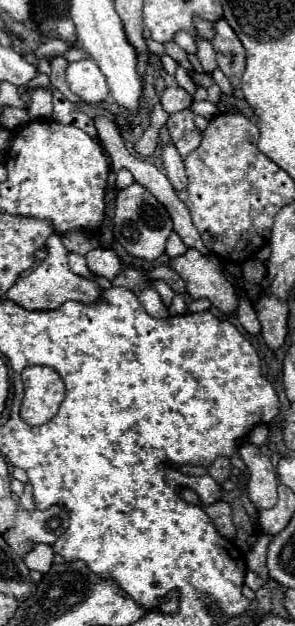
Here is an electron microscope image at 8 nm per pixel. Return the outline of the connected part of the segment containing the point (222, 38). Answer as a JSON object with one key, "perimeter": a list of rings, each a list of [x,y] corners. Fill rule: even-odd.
{"perimeter":[[[221,18],[215,22],[215,38],[213,48],[217,54],[217,64],[221,72],[229,78],[233,88],[241,88],[241,76],[245,70],[245,50],[239,42],[237,34],[231,30],[231,26]]]}

